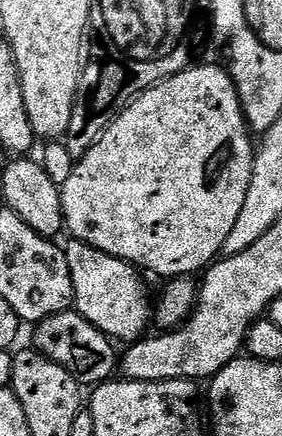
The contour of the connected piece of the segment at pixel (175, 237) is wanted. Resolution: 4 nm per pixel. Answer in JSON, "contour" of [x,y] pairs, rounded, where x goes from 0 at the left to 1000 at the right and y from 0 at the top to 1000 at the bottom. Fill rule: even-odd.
{"contour":[[[706,147],[660,154],[652,165],[621,170],[500,213],[457,245],[440,248],[401,273],[401,282],[372,296],[369,307],[337,326],[337,335],[323,335],[309,353],[280,360],[262,374],[273,378],[248,390],[230,422],[223,413],[213,424],[216,470],[230,484],[230,523],[259,530],[255,539],[270,548],[475,610],[496,610],[504,617],[532,615],[550,631],[585,633],[582,638],[681,635],[688,631],[681,624],[709,626],[787,585],[791,555],[805,555],[805,537],[819,537],[819,525],[833,521],[848,482],[862,482],[862,461],[876,454],[876,436],[890,427],[904,321],[887,305],[883,287],[869,280],[869,264],[855,250],[848,216],[833,206],[826,181],[794,154],[766,156],[755,147]]]}

